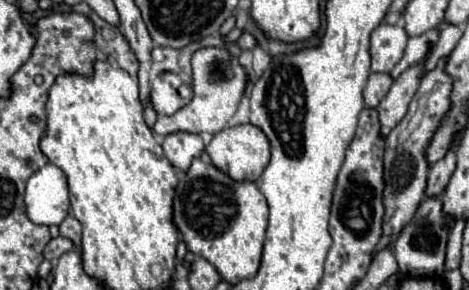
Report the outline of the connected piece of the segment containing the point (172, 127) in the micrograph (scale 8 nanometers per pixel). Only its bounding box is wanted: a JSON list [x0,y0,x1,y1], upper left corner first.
[153,47,247,135]

